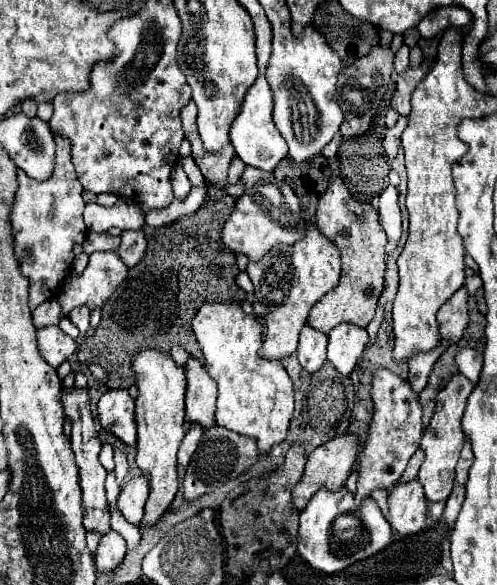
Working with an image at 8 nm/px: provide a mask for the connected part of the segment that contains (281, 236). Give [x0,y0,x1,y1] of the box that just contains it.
[222,166,306,260]

